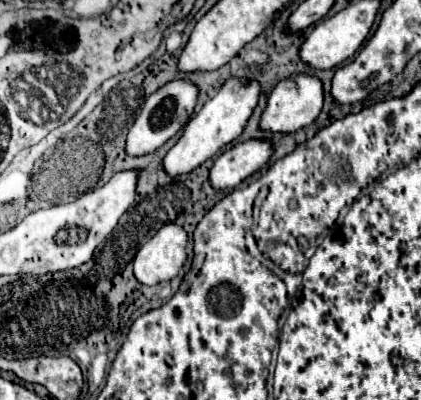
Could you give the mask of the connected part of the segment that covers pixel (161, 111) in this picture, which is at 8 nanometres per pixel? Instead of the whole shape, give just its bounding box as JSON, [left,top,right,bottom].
[126,80,198,156]

